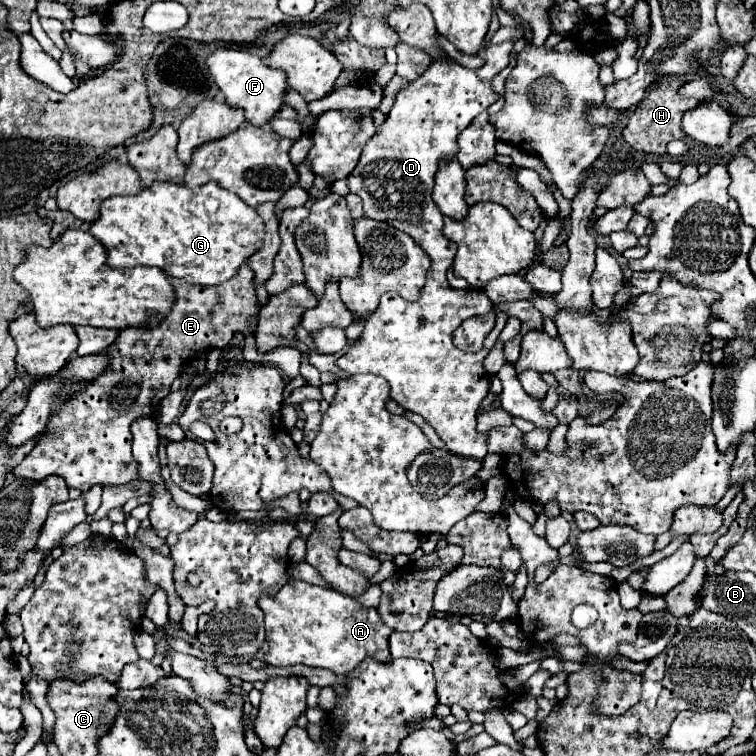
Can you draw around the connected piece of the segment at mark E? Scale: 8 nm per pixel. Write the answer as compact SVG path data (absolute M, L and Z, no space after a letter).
M242 264L238 274L230 278L230 282L218 284L218 286L192 286L182 280L172 280L176 290L176 304L172 312L166 316L166 320L150 330L138 328L138 330L122 330L116 338L116 342L106 348L104 352L110 356L110 362L106 370L92 382L86 382L84 388L80 388L76 394L70 396L70 400L64 400L56 412L52 412L50 422L46 426L46 432L38 438L32 452L20 462L18 468L12 470L16 478L22 478L26 482L40 482L48 476L62 476L68 484L68 488L78 488L80 492L90 490L92 486L114 486L114 484L128 484L138 478L138 464L132 458L132 434L130 424L146 414L156 416L160 402L170 394L170 384L180 374L180 368L202 354L208 354L208 350L224 348L230 344L234 330L242 332L246 338L244 346L244 358L254 364L266 364L270 362L278 370L282 370L286 376L294 378L298 376L300 366L300 350L296 348L278 348L268 354L258 354L254 336L248 332L248 320L258 312L258 302L254 294L254 272L248 264Z

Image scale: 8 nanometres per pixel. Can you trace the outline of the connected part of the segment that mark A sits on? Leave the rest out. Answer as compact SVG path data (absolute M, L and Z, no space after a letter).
M290 578L276 596L262 596L258 606L264 612L264 626L266 626L266 640L258 650L256 658L270 664L270 666L294 666L306 664L314 668L326 668L334 674L348 674L354 670L366 656L378 662L390 662L390 648L388 638L392 630L382 622L380 614L374 608L364 608L358 600L344 596L336 590L322 588L316 584L308 584L304 580Z

